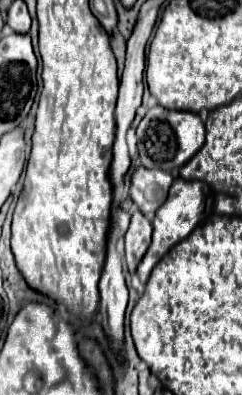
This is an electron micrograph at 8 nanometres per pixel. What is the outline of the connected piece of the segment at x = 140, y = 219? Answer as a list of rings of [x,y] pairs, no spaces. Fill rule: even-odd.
[[[134,211],[132,219],[130,219],[130,227],[124,237],[126,237],[126,265],[134,273],[150,245],[152,223],[140,211]]]

